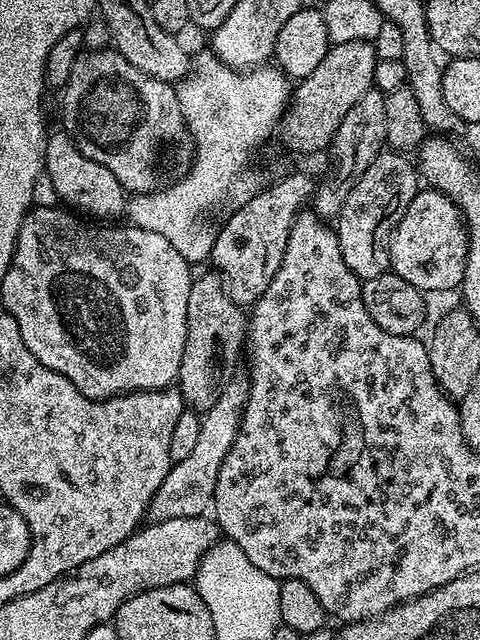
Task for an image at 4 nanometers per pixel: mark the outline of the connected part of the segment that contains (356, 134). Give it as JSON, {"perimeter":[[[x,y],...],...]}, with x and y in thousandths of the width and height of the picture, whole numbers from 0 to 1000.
{"perimeter":[[[777,136],[738,167],[723,173],[721,183],[696,205],[692,222],[679,233],[681,242],[692,244],[692,259],[683,272],[669,283],[660,281],[654,300],[646,309],[646,320],[665,339],[698,342],[708,338],[713,317],[721,317],[721,305],[729,305],[733,288],[744,277],[771,261],[771,255],[794,239],[804,227],[804,167],[800,166],[802,147]]]}

